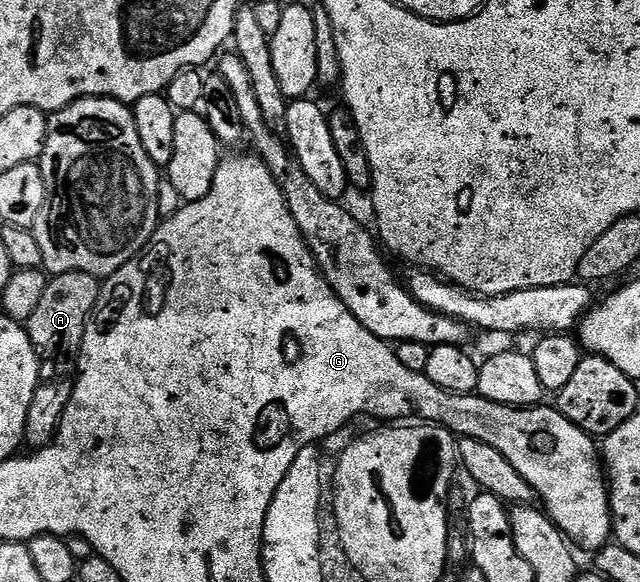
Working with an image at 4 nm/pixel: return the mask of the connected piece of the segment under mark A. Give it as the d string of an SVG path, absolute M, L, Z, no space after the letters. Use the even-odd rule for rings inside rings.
M68 272L62 276L53 276L49 280L47 290L43 290L43 298L35 314L27 321L27 331L33 348L36 350L41 362L41 374L45 378L57 378L62 374L74 371L77 357L81 354L81 343L86 326L89 325L89 317L93 315L93 308L97 299L101 297L101 284L98 277L89 276L86 272Z

